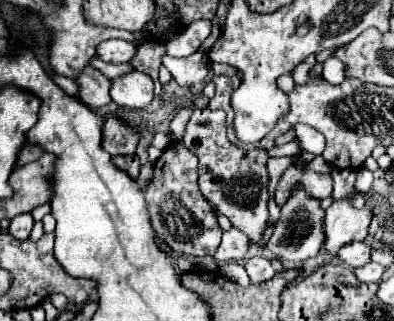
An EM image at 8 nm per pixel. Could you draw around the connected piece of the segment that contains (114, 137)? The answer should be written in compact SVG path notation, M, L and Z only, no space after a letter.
M110 116L104 122L102 148L106 152L110 152L112 156L134 154L138 140L140 140L140 134L132 126L128 126L126 122L122 122L118 116Z

